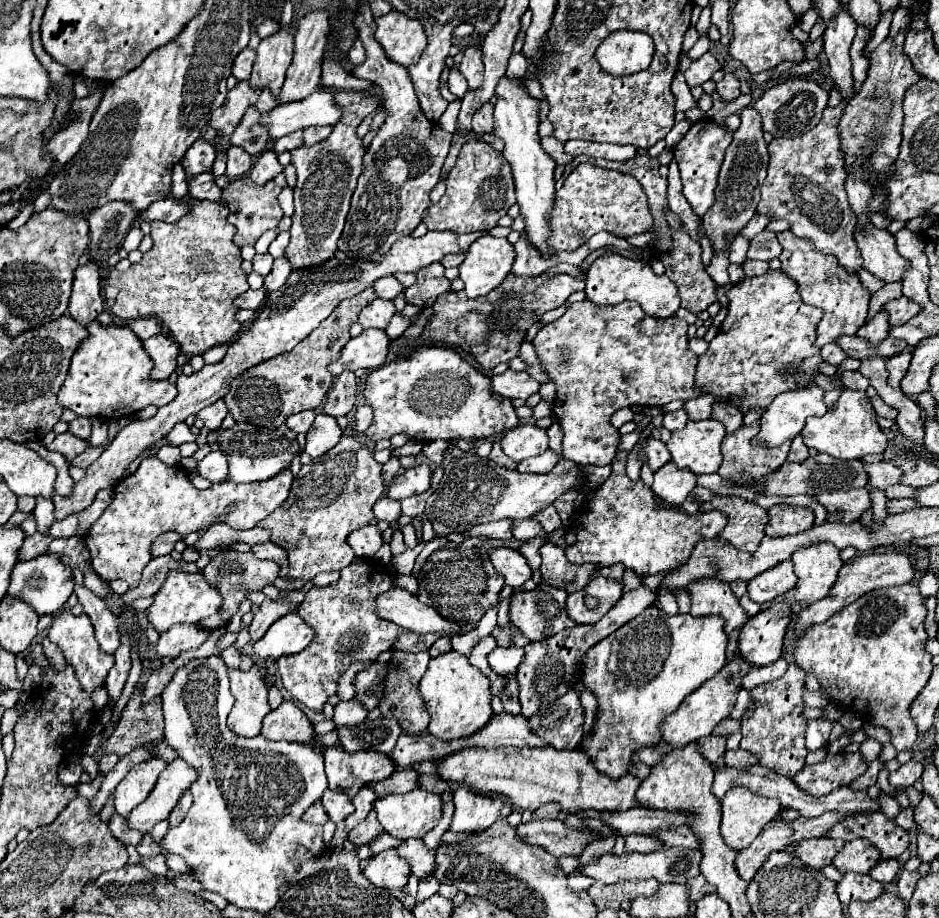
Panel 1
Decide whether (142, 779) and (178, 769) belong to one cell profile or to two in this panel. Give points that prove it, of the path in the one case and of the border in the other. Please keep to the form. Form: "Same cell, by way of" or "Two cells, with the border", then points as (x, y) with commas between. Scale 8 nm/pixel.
Two cells, with the border (126, 820), (128, 815), (138, 805), (141, 805), (154, 790), (158, 777), (167, 767), (167, 764)

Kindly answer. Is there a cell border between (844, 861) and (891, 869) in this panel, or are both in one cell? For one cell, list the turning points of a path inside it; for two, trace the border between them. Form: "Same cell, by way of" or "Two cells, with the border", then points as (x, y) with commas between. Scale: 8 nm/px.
Two cells, with the border (868, 874), (868, 871), (870, 871), (870, 869), (873, 869), (874, 865), (876, 865), (876, 863), (878, 863), (878, 861), (881, 858)

